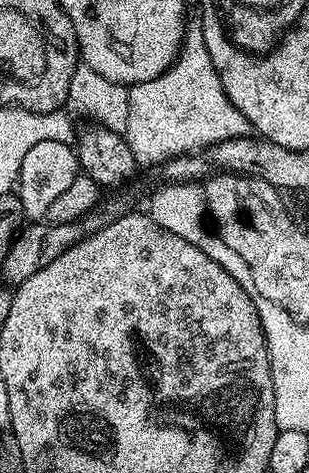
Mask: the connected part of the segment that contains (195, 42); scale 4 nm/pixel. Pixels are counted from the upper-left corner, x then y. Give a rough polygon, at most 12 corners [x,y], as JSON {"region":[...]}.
{"region":[[186,18],[177,60],[129,87],[142,168],[248,136]]}

